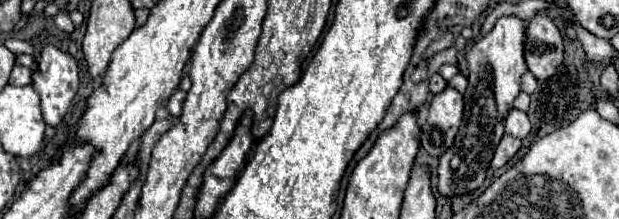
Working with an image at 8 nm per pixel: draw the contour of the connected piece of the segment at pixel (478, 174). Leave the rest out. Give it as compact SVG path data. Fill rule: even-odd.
M505 16L499 18L495 28L487 36L477 40L469 50L469 86L463 94L463 124L453 146L439 158L437 168L437 190L443 198L471 194L487 180L487 166L491 164L495 148L505 134L505 116L513 108L513 100L519 94L521 76L527 70L521 54L523 40L525 22L513 16Z

